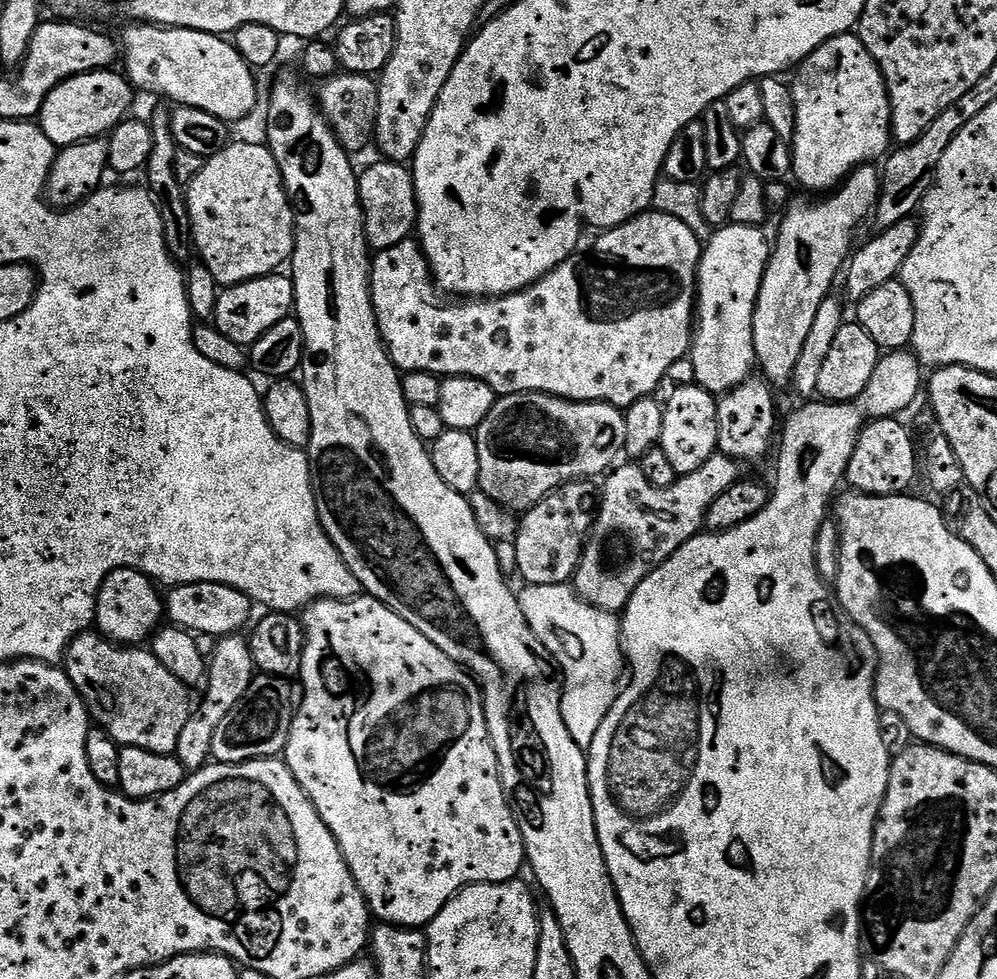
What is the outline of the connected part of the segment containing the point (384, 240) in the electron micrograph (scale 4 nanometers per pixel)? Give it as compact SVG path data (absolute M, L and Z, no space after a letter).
M377 159L377 164L359 173L360 205L364 215L364 233L372 250L398 246L416 231L416 187L408 164L396 164L392 160Z

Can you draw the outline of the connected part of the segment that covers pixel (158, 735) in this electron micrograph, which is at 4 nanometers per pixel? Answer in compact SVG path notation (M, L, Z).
M89 630L73 638L68 651L64 653L62 667L82 693L95 727L111 740L126 748L141 748L154 754L170 756L175 753L182 726L186 726L190 715L190 692L182 682L178 682L178 678L174 678L174 674L170 674L170 670L166 670L166 666L162 666L162 662L158 662L152 651L140 646L121 646L99 631Z

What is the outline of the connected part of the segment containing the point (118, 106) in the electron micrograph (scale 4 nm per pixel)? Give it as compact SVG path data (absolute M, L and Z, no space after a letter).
M101 70L71 76L63 80L46 98L40 107L38 123L46 138L57 149L68 148L80 140L104 138L117 128L121 120L129 115L134 89L119 71Z

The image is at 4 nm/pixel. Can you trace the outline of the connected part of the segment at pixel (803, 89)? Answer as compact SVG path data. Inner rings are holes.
M845 34L826 41L814 54L795 69L796 81L790 87L796 107L796 133L790 142L792 149L792 176L812 194L828 194L840 187L857 168L869 162L879 161L890 152L888 143L893 143L892 107L884 85L880 67L870 58L859 35Z

